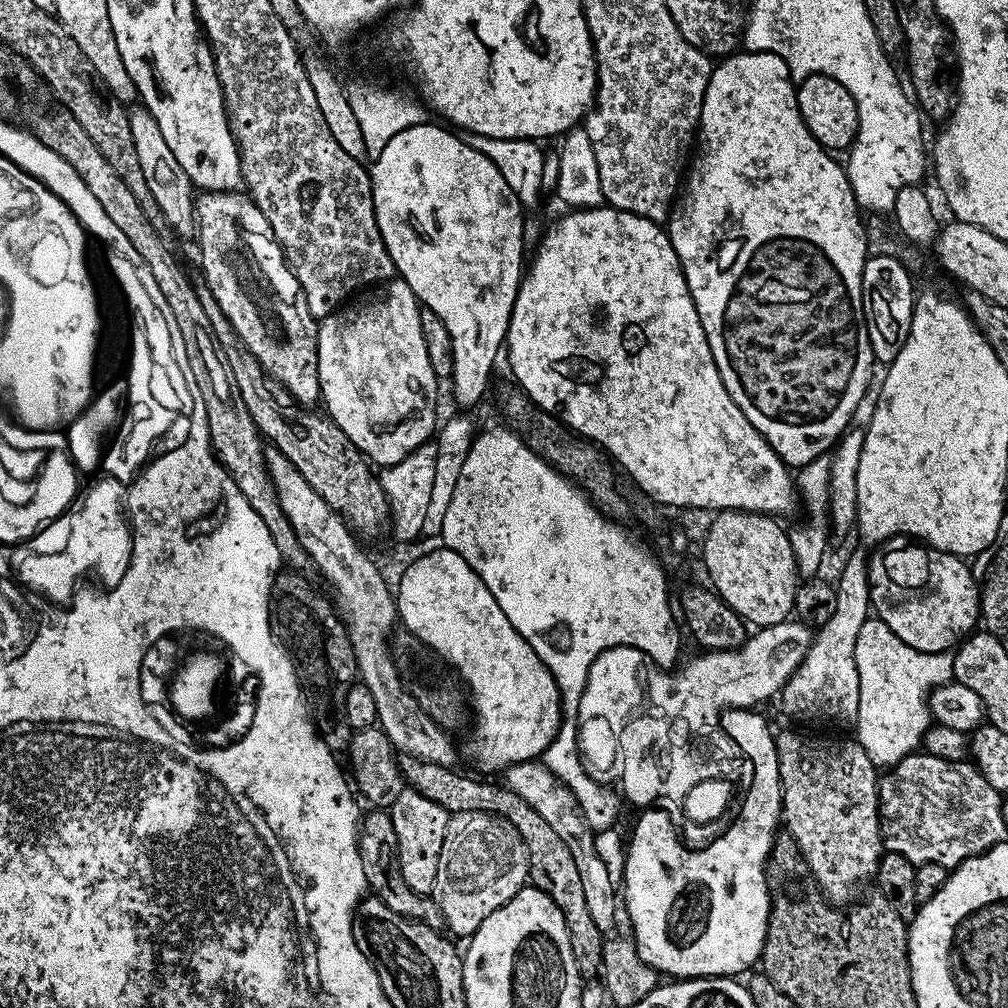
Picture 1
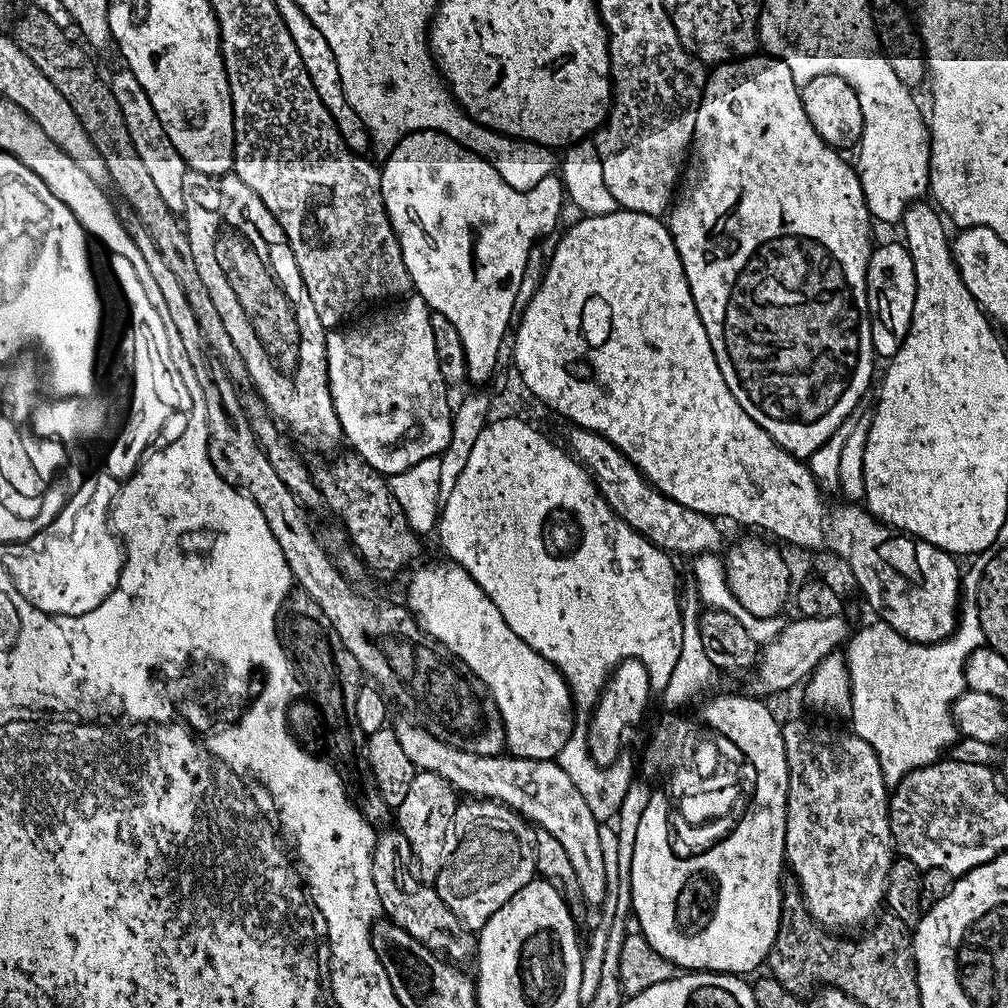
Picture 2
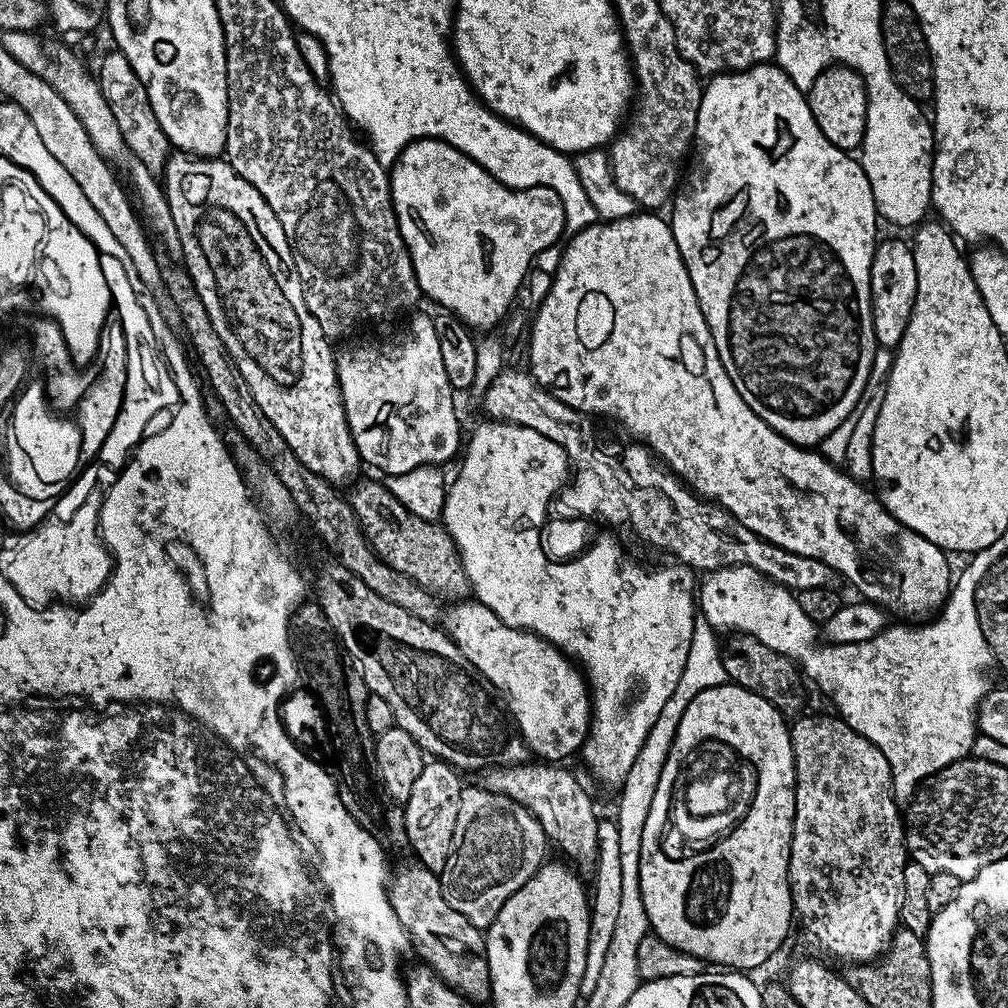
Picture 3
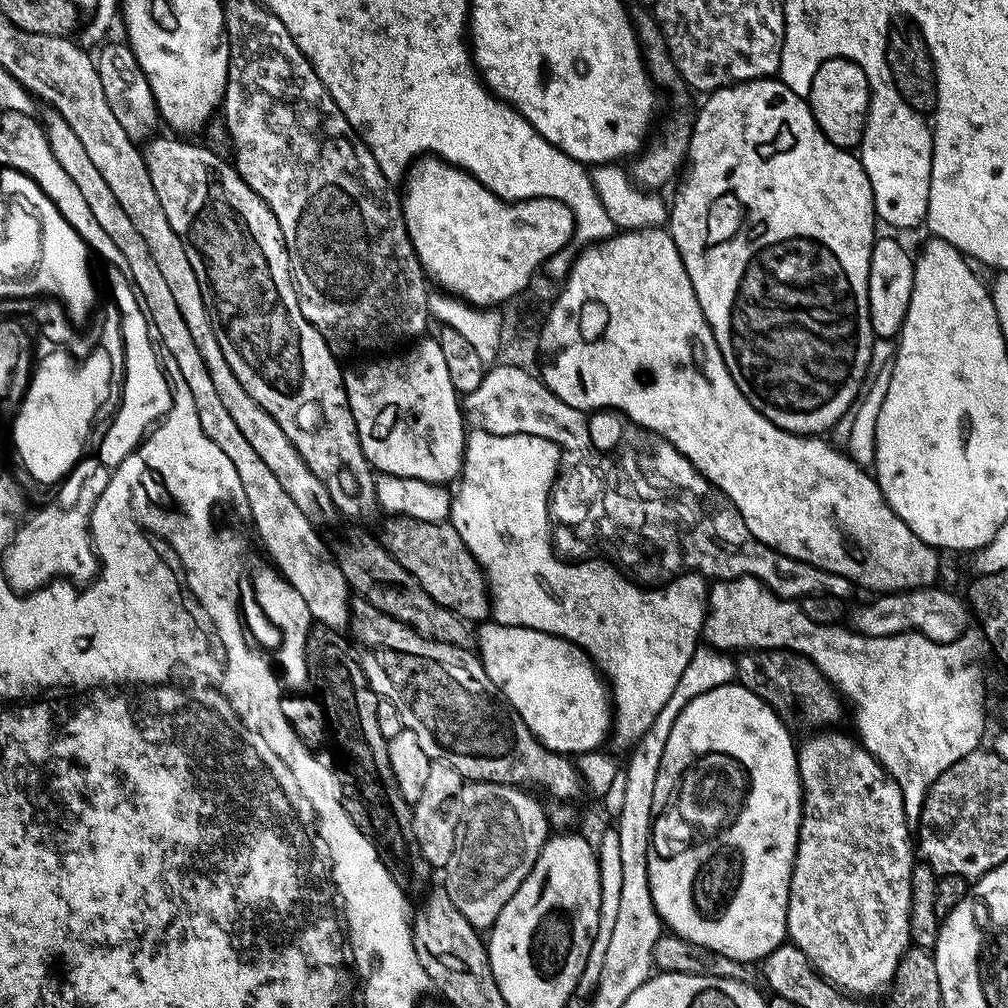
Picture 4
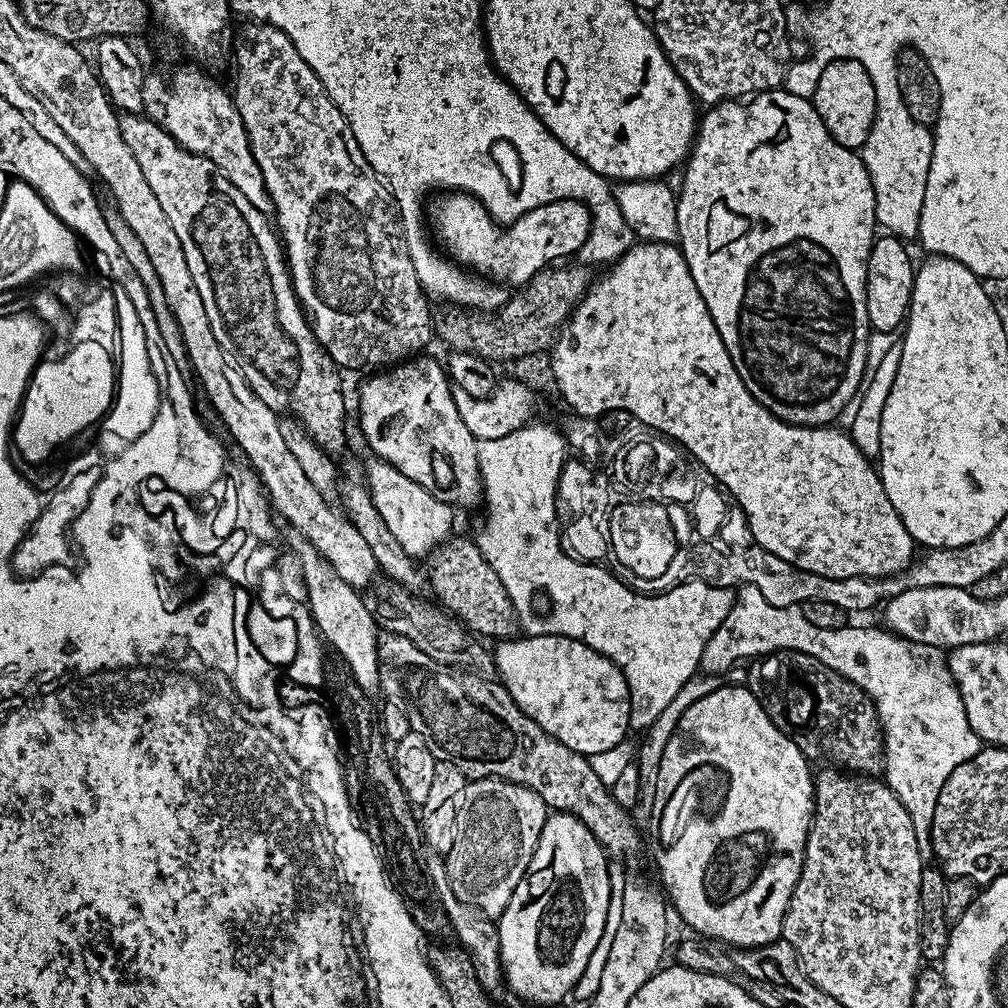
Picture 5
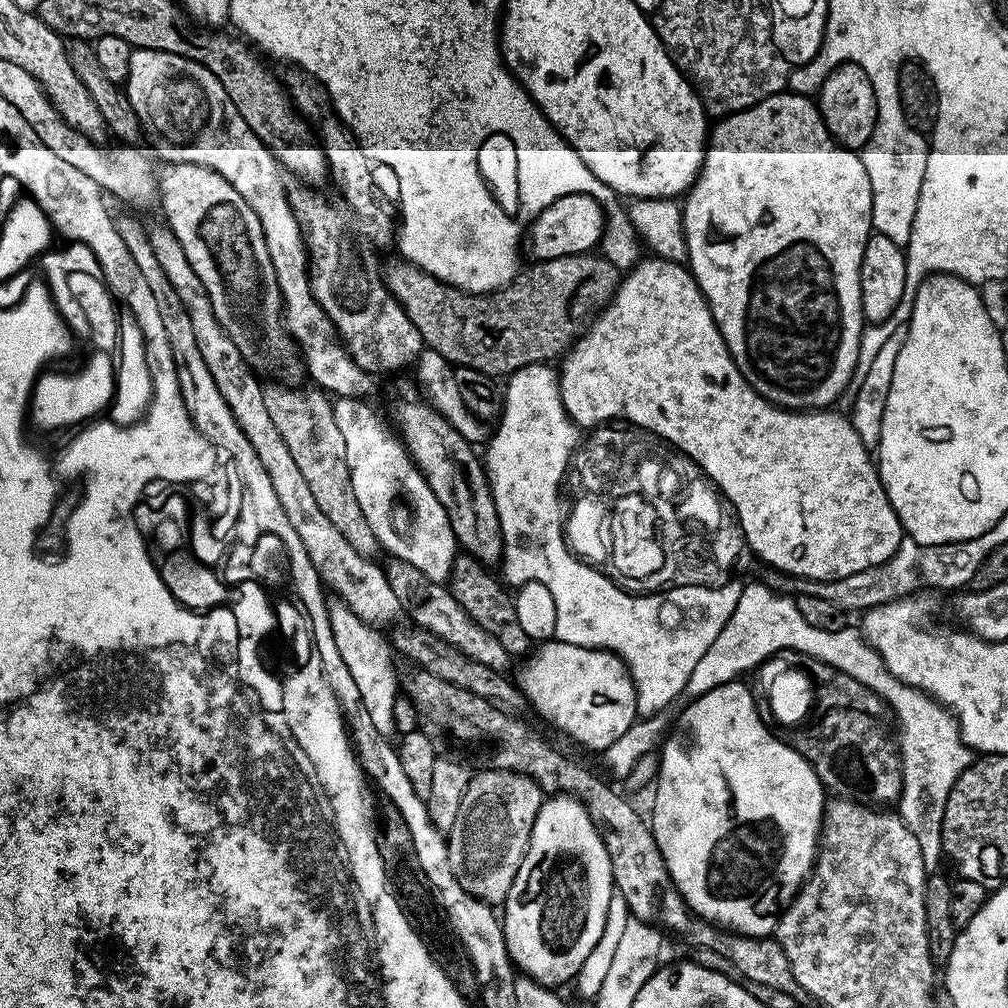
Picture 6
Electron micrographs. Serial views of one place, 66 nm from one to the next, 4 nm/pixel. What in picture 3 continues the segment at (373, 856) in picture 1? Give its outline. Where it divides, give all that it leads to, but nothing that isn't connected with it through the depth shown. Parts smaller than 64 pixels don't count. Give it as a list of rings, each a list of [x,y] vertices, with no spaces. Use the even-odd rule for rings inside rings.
[[[419,862],[411,863],[398,865],[396,872],[394,868],[394,875],[387,885],[388,901],[394,914],[398,914],[398,922],[402,922],[411,947],[416,947],[416,952],[420,955],[419,959],[436,975],[441,976],[448,983],[449,988],[455,988],[457,992],[461,992],[464,997],[473,1002],[487,1001],[492,994],[492,983],[488,974],[488,946],[485,933],[475,928],[466,918],[462,918],[462,914],[458,914],[458,910],[454,910],[450,902],[446,902],[437,873],[426,870]]]

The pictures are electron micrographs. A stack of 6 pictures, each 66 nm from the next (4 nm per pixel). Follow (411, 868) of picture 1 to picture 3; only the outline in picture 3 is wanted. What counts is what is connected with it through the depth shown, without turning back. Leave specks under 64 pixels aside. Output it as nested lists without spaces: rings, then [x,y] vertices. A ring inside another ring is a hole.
[[[429,759],[422,766],[422,774],[418,774],[414,782],[414,790],[410,790],[410,798],[402,805],[408,835],[407,847],[416,851],[415,859],[426,870],[437,874],[446,866],[446,858],[450,858],[454,822],[458,822],[458,802],[462,787],[460,776],[461,773],[445,760]]]

